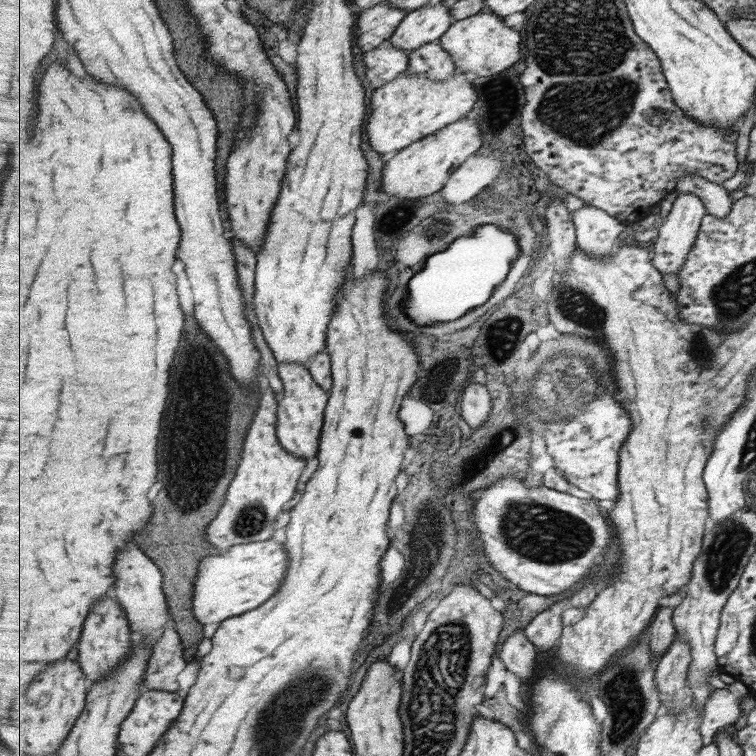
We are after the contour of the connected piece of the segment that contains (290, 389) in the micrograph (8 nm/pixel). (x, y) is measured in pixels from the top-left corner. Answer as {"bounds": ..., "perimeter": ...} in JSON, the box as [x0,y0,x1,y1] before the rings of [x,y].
{"bounds":[277,362,330,460],"perimeter":[[[295,362],[293,364],[279,363],[279,374],[283,379],[283,394],[278,399],[277,410],[280,442],[289,454],[293,454],[297,458],[311,460],[319,453],[330,392],[317,384],[309,366],[305,364],[295,364]]]}

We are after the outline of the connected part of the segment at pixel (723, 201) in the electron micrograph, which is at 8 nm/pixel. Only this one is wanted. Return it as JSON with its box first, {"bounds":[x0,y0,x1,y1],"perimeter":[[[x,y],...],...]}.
{"bounds":[676,173,735,218],"perimeter":[[[699,173],[683,175],[676,185],[676,190],[679,195],[695,194],[703,200],[709,215],[721,218],[731,213],[735,203],[723,186],[717,185],[716,182],[710,181]]]}

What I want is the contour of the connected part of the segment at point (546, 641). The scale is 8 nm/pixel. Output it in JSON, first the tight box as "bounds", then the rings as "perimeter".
{"bounds":[523,597,569,652],"perimeter":[[[569,597],[567,601],[554,605],[550,610],[545,610],[537,614],[528,625],[523,628],[523,634],[531,640],[541,652],[553,650],[560,644],[564,632],[562,615],[569,607]]]}

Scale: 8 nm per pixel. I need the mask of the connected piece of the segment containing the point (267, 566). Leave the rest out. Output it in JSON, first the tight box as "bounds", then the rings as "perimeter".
{"bounds":[193,539,289,624],"perimeter":[[[269,539],[238,544],[223,555],[209,555],[201,560],[199,576],[195,580],[196,594],[193,610],[203,624],[224,623],[232,616],[260,608],[275,597],[289,572],[289,553],[285,544]]]}

